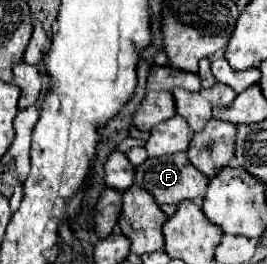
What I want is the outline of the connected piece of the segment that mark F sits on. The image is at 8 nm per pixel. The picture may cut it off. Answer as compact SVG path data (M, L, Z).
M176 153L176 155L164 155L164 157L156 157L156 159L148 159L146 163L136 167L136 179L134 183L146 191L150 191L156 199L158 205L178 205L184 199L190 201L202 201L204 199L204 191L208 189L210 179L196 171L196 167L192 167L192 163L188 163L188 155L186 153Z

